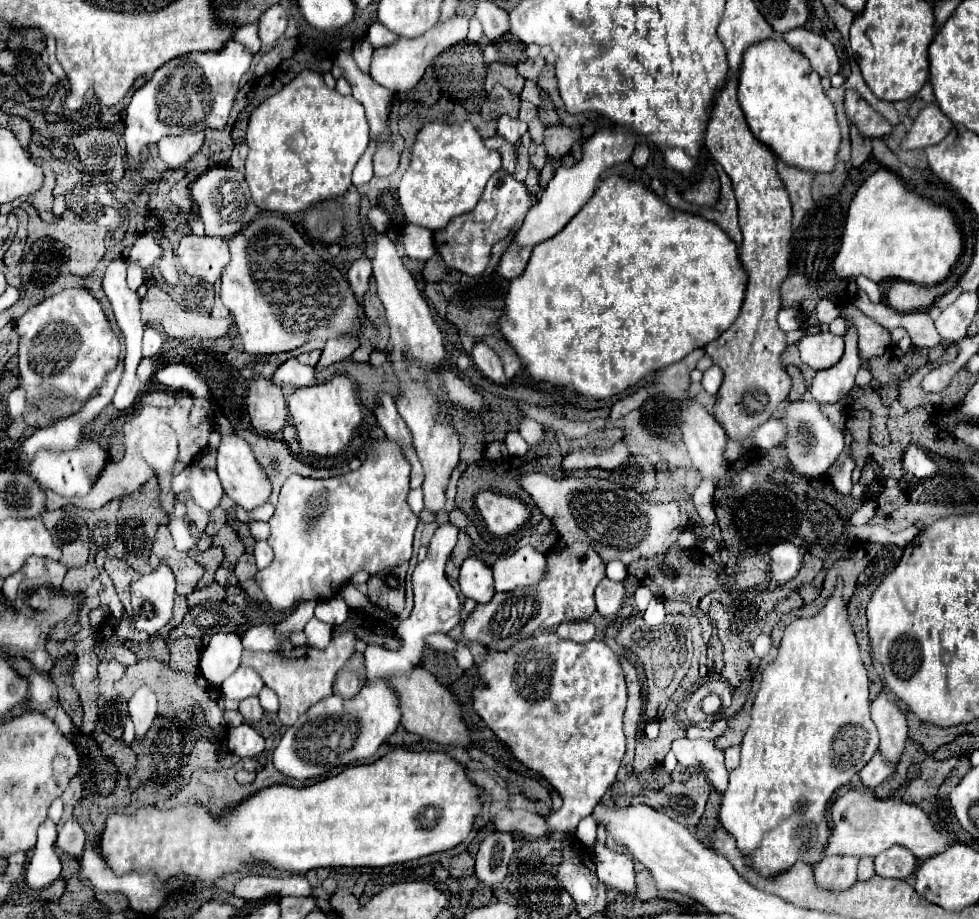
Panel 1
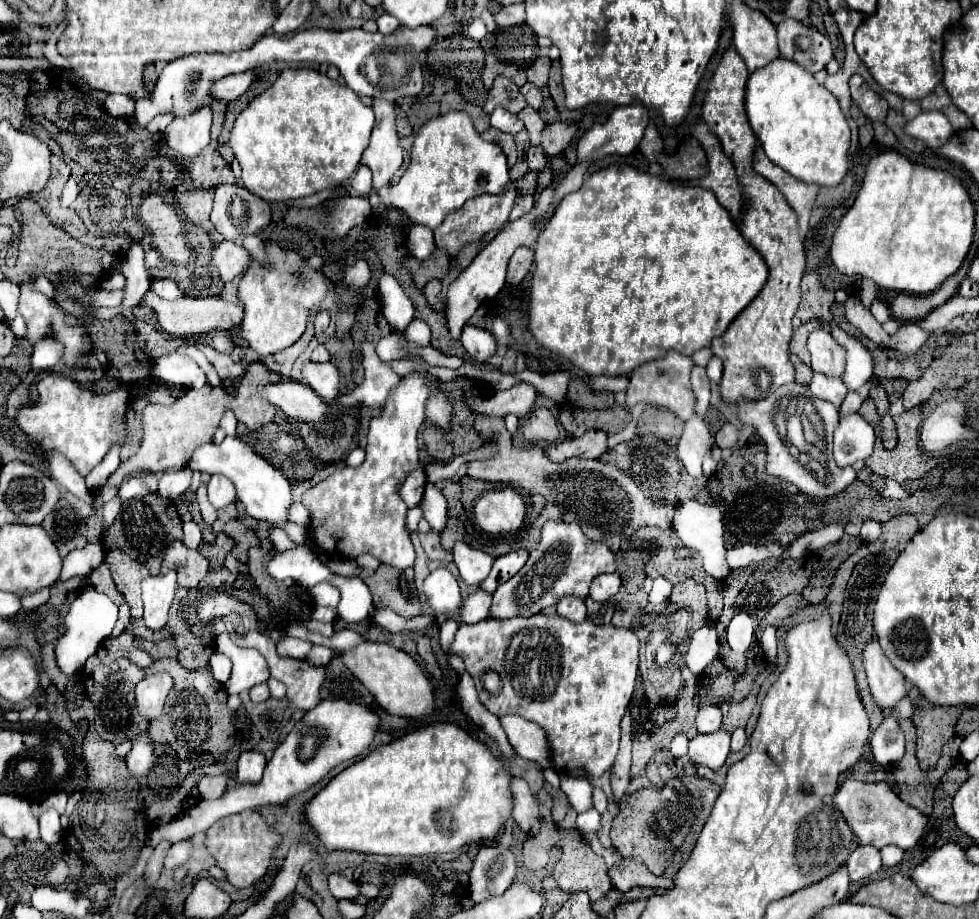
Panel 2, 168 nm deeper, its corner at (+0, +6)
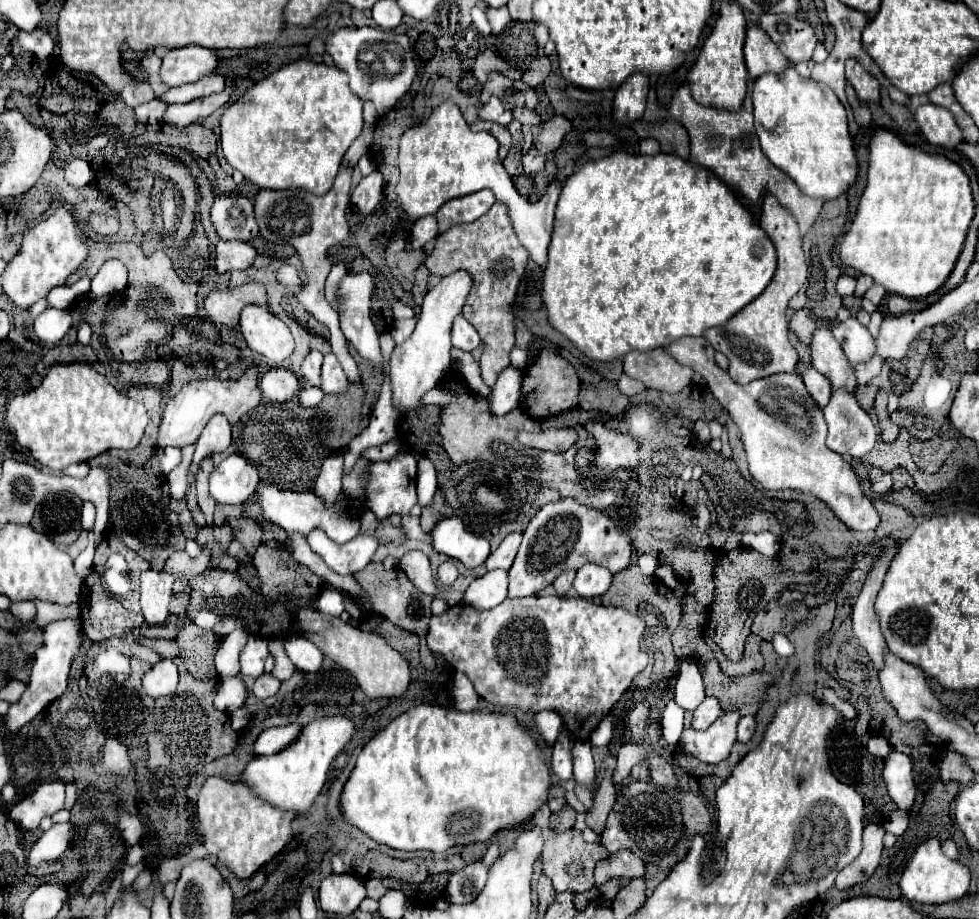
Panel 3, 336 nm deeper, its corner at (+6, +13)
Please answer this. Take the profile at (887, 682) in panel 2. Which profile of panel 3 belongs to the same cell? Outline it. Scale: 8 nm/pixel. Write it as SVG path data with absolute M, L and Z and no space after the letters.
M898 543L890 549L884 549L876 557L876 561L862 585L862 591L860 591L858 601L854 605L854 611L852 611L852 623L854 623L854 633L858 637L858 643L868 653L868 657L876 669L880 669L884 663L882 657L886 651L886 641L882 639L882 631L878 625L878 613L874 611L874 601L876 601L876 595L882 587L882 581L884 581L888 567L890 567L890 561L894 559L896 553L898 553Z

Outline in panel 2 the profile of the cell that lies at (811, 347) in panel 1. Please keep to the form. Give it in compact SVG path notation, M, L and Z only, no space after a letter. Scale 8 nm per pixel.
M814 330L808 336L808 350L812 354L812 370L828 376L842 376L846 366L846 348L840 346L828 332Z

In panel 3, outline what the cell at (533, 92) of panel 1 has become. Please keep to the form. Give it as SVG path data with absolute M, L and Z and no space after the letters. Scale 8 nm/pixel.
M516 81L516 89L520 89L526 95L526 107L534 109L536 107L536 91L532 87L528 87L524 81Z

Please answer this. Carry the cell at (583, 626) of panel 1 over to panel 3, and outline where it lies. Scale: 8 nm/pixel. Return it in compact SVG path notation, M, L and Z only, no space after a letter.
M564 571L562 575L558 575L558 577L554 579L552 587L556 589L556 595L564 597L564 595L570 593L570 589L572 589L572 581L574 581L574 575L576 575L576 571Z

